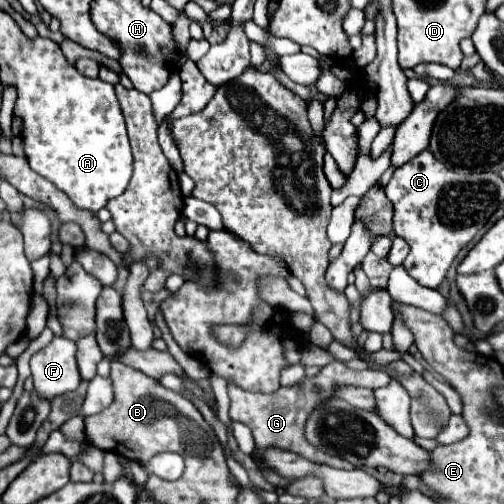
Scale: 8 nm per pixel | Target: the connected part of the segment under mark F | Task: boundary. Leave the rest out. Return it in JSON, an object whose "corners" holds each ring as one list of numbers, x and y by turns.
{"corners":[[53,337,53,341,31,357,31,373,35,389,53,399,55,395,75,391,81,383,77,371,77,343,67,337]]}

